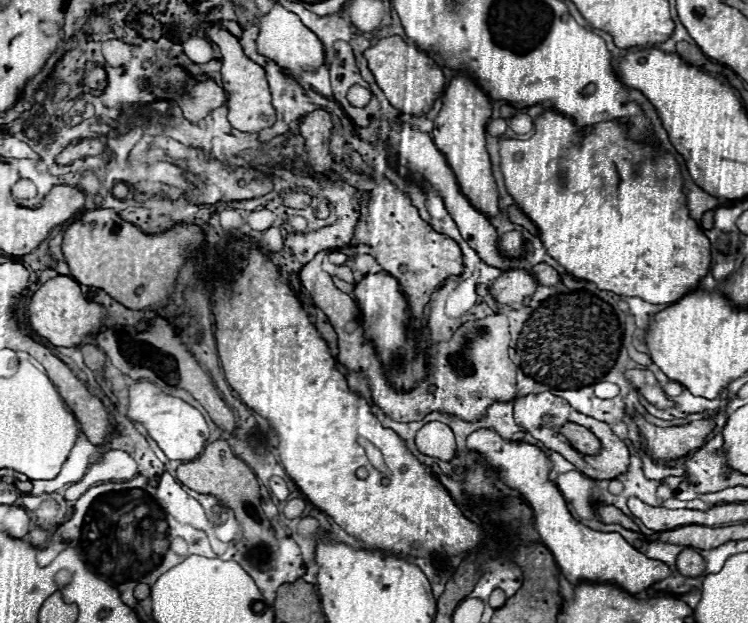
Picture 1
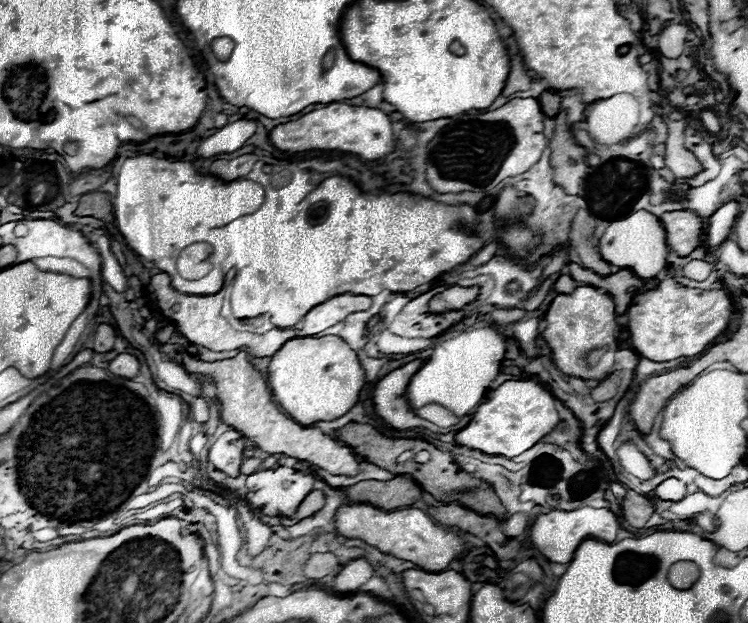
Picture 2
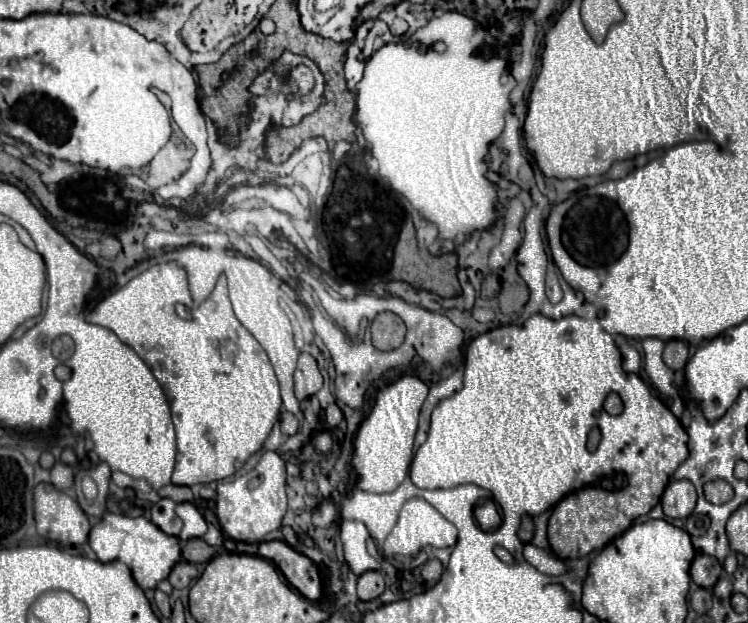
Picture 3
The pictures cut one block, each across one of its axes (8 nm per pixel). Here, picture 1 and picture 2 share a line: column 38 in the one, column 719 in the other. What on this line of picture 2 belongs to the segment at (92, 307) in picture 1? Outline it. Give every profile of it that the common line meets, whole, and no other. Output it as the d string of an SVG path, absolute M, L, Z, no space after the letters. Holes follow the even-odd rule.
M672 278L662 280L652 290L634 296L628 308L628 328L632 344L640 356L666 362L678 356L702 352L714 338L726 332L732 314L732 300L724 290L700 290L676 284Z

